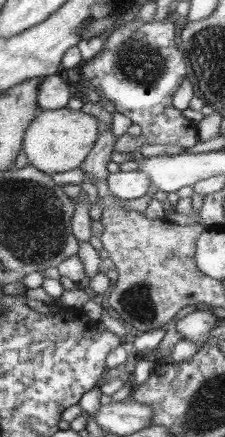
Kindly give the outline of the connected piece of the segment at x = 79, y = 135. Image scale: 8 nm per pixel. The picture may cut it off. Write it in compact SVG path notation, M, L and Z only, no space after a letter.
M64 106L56 110L40 110L34 121L26 128L21 152L27 155L28 163L44 174L70 171L81 167L89 151L94 147L101 123L82 110Z

